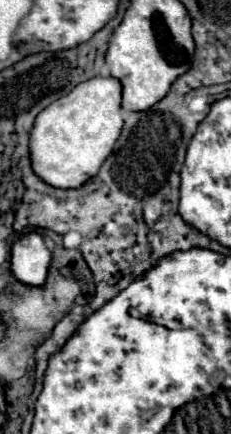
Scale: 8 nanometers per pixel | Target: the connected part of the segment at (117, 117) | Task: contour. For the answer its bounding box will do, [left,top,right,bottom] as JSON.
[29,77,121,187]

